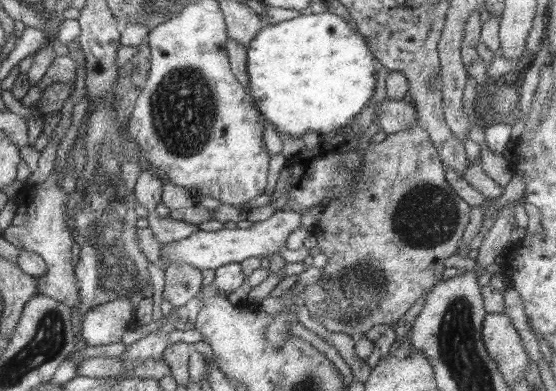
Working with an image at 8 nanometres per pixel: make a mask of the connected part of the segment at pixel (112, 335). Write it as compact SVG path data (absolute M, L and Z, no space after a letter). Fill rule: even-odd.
M123 297L95 306L81 319L81 333L87 345L107 345L121 341L123 329L135 326L135 310L130 298Z

